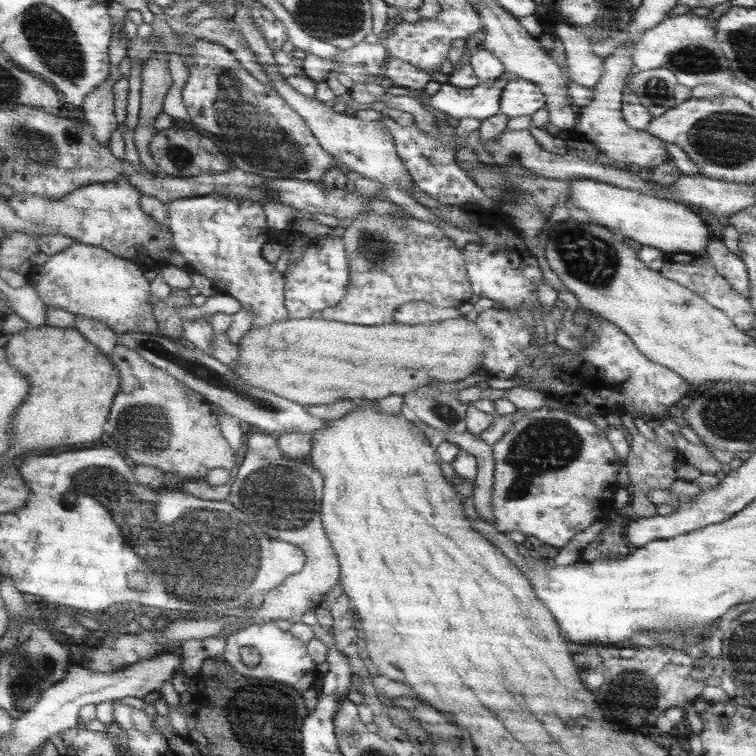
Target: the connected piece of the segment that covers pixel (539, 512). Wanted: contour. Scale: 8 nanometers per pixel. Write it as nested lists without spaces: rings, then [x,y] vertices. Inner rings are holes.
[[[540,407],[532,411],[523,412],[517,417],[515,422],[507,429],[501,439],[490,445],[492,457],[494,460],[494,473],[491,487],[490,507],[491,514],[494,518],[494,529],[500,533],[508,533],[511,530],[517,530],[523,535],[533,536],[539,542],[561,548],[574,534],[589,526],[596,519],[606,518],[608,514],[615,510],[613,508],[613,491],[617,490],[618,485],[615,483],[617,470],[623,465],[619,461],[617,454],[613,451],[609,442],[605,438],[606,434],[599,432],[599,429],[587,418],[579,418],[573,414],[567,414],[561,410],[550,410],[549,408]]]

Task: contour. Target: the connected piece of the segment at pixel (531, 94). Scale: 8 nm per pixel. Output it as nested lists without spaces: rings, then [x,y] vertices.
[[[511,78],[499,96],[498,112],[508,118],[531,115],[544,106],[544,97],[527,79]]]

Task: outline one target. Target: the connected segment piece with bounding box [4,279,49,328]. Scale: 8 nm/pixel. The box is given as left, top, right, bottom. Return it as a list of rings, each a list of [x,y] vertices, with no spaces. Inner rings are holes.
[[[28,279],[25,285],[20,288],[7,286],[4,299],[7,302],[8,310],[25,320],[30,327],[45,328],[45,326],[49,326],[47,305]]]

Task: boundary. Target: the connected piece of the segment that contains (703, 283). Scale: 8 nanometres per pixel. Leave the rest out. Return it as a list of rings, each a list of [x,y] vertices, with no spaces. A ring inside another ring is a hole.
[[[669,253],[663,260],[659,274],[663,274],[663,278],[671,278],[716,310],[721,310],[738,330],[745,334],[751,333],[754,314],[748,300],[729,287],[729,283],[713,268],[708,259],[690,253]]]

